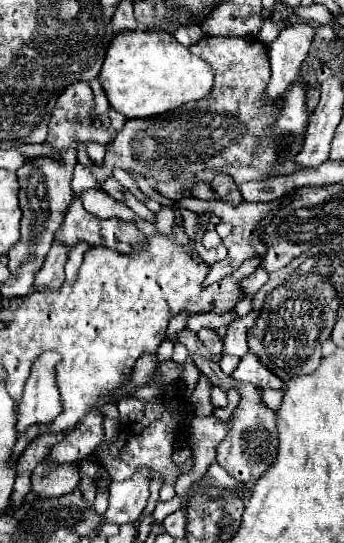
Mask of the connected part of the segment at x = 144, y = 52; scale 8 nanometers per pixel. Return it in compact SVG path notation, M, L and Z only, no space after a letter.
M135 29L121 31L113 37L99 81L109 105L127 119L133 119L159 115L189 101L207 97L213 85L213 71L205 61L189 53L187 47L179 45L171 33L163 29Z

